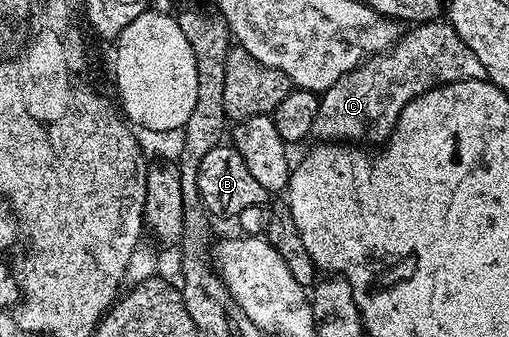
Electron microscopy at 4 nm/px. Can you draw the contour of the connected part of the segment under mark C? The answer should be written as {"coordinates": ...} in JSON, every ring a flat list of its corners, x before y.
{"coordinates":[[417,23,405,30,389,51,359,63,320,95,320,116,314,121,312,135,320,141,359,141,364,145,380,145,392,136,396,118,406,104,414,101,414,97,443,83,487,77,482,61,478,61,474,49,462,41,451,23]]}

